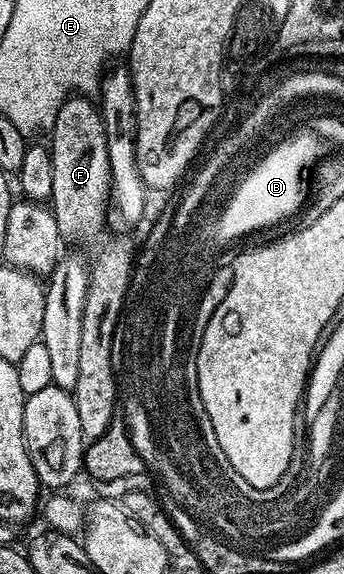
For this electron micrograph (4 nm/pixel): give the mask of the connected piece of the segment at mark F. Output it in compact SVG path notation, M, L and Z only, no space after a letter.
M74 95L66 99L59 107L59 115L55 115L55 123L51 130L51 138L53 142L48 142L47 148L51 155L51 208L55 215L55 223L59 227L62 238L69 239L74 237L75 240L81 241L84 237L97 237L101 233L101 228L105 225L105 208L108 210L111 205L111 194L113 192L113 176L111 175L111 159L107 155L107 139L105 138L105 125L101 121L101 110L96 100L90 99L85 95Z

